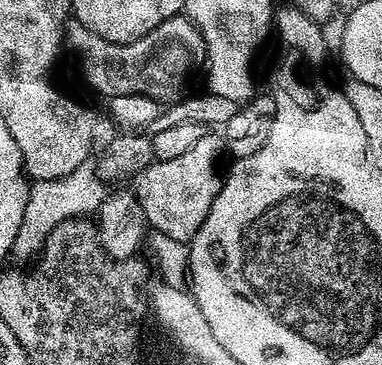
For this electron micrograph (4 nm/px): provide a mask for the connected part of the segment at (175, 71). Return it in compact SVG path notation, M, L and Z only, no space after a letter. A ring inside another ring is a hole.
M187 16L162 20L162 24L158 24L158 28L146 32L146 36L142 36L133 42L111 42L94 32L90 32L82 23L75 20L69 21L65 25L64 36L67 49L72 49L80 57L80 70L84 73L89 88L97 90L100 94L105 94L104 98L108 100L114 97L140 94L159 104L179 102L181 98L185 97L186 91L189 89L187 86L188 81L192 78L192 73L199 66L201 69L202 63L205 61L204 38Z

